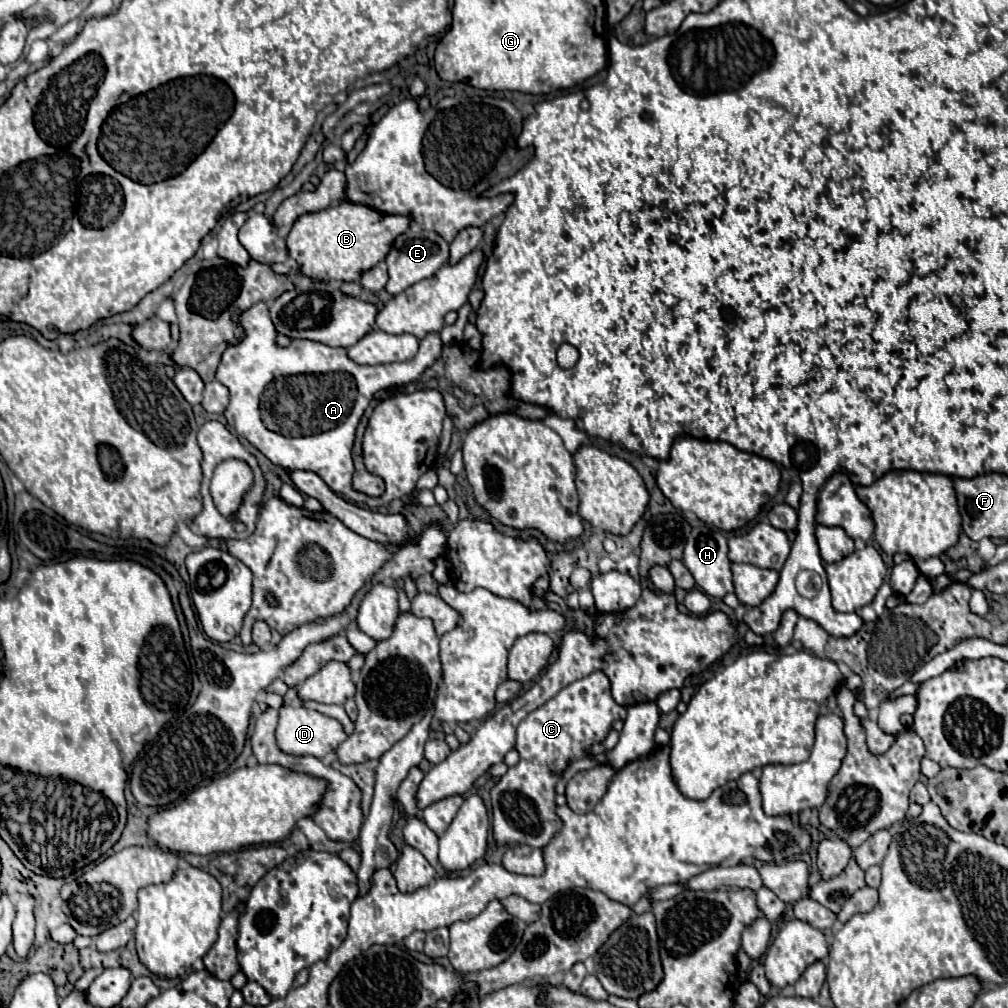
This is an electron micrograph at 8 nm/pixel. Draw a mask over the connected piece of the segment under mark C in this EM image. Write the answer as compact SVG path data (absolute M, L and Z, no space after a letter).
M592 672L590 676L584 676L582 680L568 684L546 704L530 712L516 730L516 752L520 756L518 764L508 768L508 772L490 790L494 842L498 846L508 846L508 848L514 846L544 848L562 830L562 820L556 814L556 784L560 780L560 772L564 772L566 766L574 760L590 758L592 756L590 746L604 742L614 720L624 720L624 718L626 718L626 708L614 702L610 694L610 680L604 672Z

